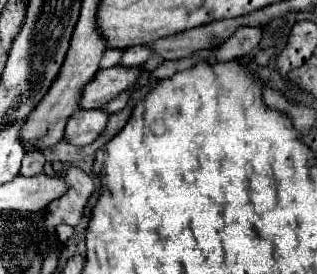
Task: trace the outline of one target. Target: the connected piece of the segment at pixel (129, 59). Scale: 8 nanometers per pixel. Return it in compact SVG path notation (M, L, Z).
M129 47L129 49L125 49L125 53L123 53L123 59L121 59L121 63L123 65L143 65L145 61L147 61L147 57L149 57L149 47Z

